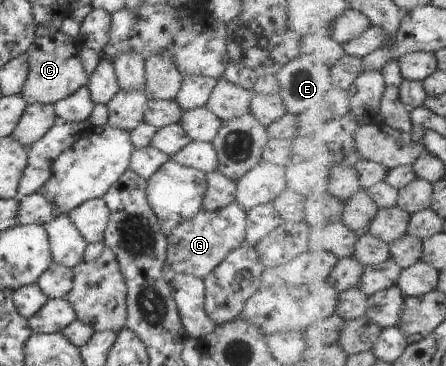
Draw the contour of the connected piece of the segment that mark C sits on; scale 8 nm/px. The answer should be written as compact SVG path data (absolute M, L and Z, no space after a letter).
M56 31L50 36L36 37L34 44L27 50L26 56L29 71L20 95L29 105L56 104L88 84L89 75L83 65L81 48L63 32Z

